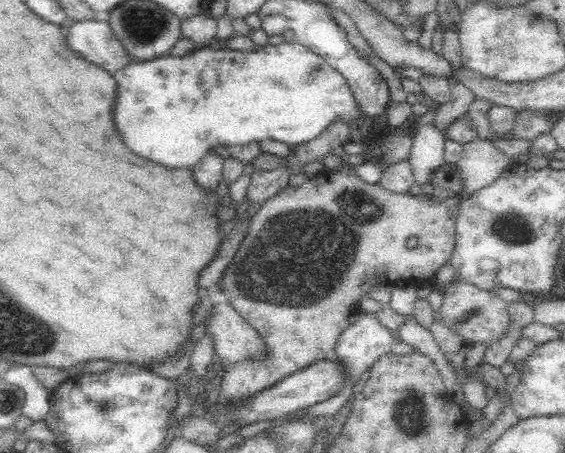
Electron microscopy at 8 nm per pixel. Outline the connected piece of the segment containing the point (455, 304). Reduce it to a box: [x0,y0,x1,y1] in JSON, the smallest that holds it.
[440,281,510,345]

